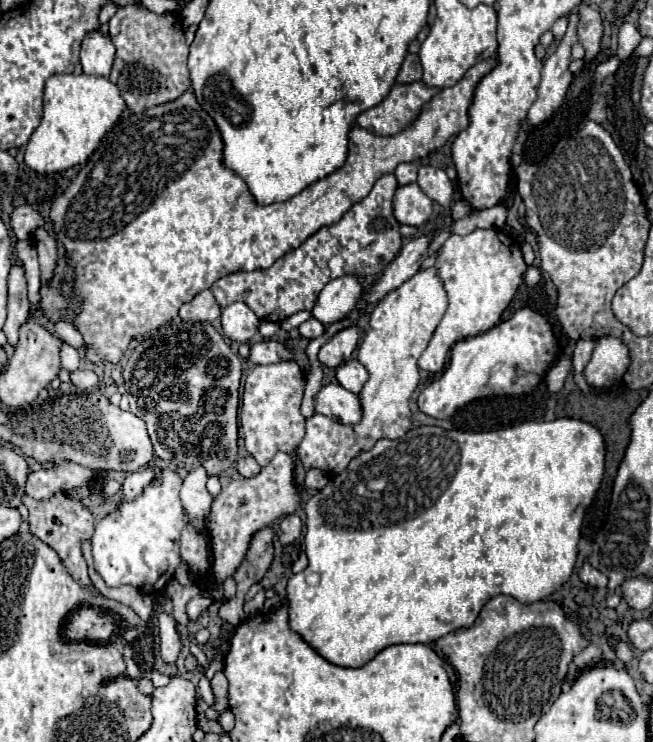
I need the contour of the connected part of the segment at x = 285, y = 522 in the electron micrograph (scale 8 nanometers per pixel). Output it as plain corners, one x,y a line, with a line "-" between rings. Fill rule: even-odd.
298,514
284,516
280,520
280,532
276,532
276,534
282,544
292,544
294,540
298,540
298,536
302,534
302,520
298,518

